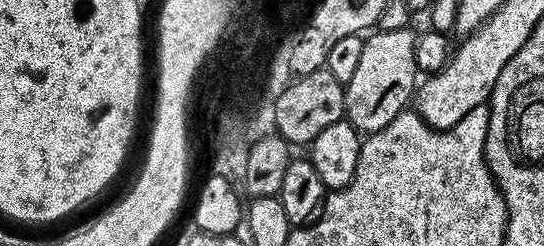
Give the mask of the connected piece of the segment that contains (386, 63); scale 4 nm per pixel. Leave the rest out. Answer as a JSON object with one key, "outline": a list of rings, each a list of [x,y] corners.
{"outline":[[[411,28],[385,33],[376,31],[373,32],[372,38],[369,36],[364,42],[354,76],[344,86],[344,116],[362,135],[382,131],[382,127],[389,125],[399,113],[405,112],[413,100],[414,90],[418,85],[418,70],[416,68],[417,34],[412,32]]]}

